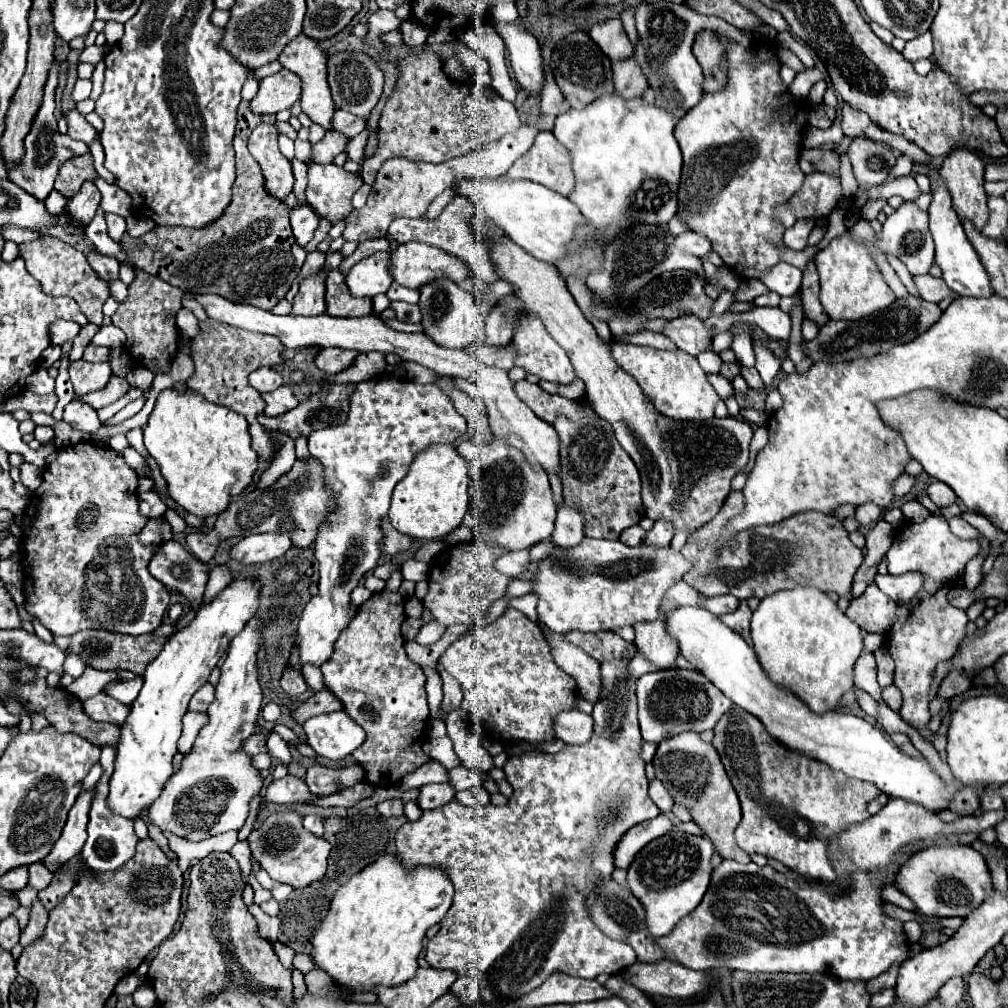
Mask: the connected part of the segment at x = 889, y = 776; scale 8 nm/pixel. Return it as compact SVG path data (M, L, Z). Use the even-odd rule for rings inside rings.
M701 605L673 607L665 611L665 625L667 633L677 641L679 653L735 705L759 717L771 737L775 737L779 743L785 743L789 749L801 755L823 761L831 769L843 771L847 777L871 781L887 795L919 803L931 811L949 807L953 791L925 759L917 761L901 753L899 747L895 747L881 733L881 729L861 717L839 711L829 711L823 715L813 713L801 699L783 687L777 687L767 677L753 649L743 641L743 637L739 637L739 633L723 625L717 615L709 613Z

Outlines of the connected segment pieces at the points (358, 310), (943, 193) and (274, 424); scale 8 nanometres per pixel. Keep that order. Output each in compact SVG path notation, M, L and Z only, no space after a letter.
M339 269L329 271L325 277L325 303L327 315L331 317L365 317L373 311L371 299L357 299L347 293L345 277L339 273Z
M939 177L937 189L933 191L933 201L929 206L929 230L933 233L933 241L935 241L935 263L941 267L943 281L949 285L949 289L961 297L989 297L993 293L993 289L989 285L989 277L987 277L973 245L969 243L969 239L965 235L959 217L951 209L951 197L949 197L941 177Z
M329 385L323 387L321 391L309 395L305 401L301 401L295 409L291 409L289 413L283 413L279 417L265 417L263 413L259 413L257 421L267 429L267 431L279 431L289 435L291 439L297 439L301 435L309 435L315 429L325 429L331 425L341 425L341 421L347 417L347 397L351 395L351 389L355 385Z

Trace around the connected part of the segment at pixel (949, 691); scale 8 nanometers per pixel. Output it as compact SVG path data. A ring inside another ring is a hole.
M950 672L940 683L937 696L947 699L960 695L970 689L970 680L958 672Z

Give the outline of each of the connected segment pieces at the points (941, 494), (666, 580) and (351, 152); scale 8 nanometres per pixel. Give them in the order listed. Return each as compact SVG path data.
M933 481L929 487L927 487L927 495L931 497L931 501L937 505L937 507L947 507L947 505L953 505L957 501L957 495L955 491L945 485L943 481Z
M583 537L583 541L571 549L553 545L551 555L539 561L537 573L531 577L531 593L539 599L539 621L555 633L569 633L573 629L583 633L613 631L641 621L655 621L667 589L689 569L691 563L669 547L627 547L621 541Z
M367 122L367 127L359 135L353 137L346 147L346 153L349 159L355 161L360 166L360 169L364 162L364 148L369 136L369 126Z

